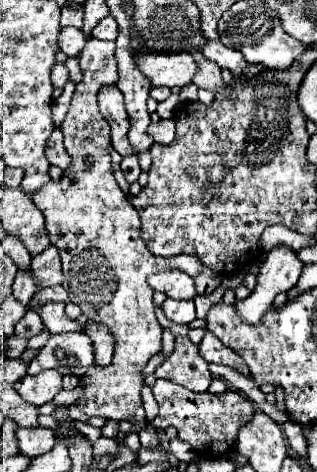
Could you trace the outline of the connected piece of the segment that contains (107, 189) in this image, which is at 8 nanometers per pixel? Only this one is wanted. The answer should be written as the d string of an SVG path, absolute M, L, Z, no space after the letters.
M90 38L80 54L80 68L82 68L82 80L76 84L76 92L70 102L70 110L60 124L60 130L64 132L64 148L68 150L72 158L72 166L64 170L60 180L50 180L40 190L32 194L34 204L42 210L46 220L46 232L50 236L50 244L58 248L58 254L62 258L62 274L70 302L78 304L88 320L102 322L110 328L112 336L116 336L114 344L114 358L112 364L106 368L100 368L92 364L86 372L86 376L80 378L80 386L84 386L84 396L80 398L78 406L88 416L104 416L106 420L128 420L132 424L144 424L144 408L142 408L142 396L140 390L144 386L142 370L148 364L148 360L162 350L162 326L156 320L154 314L154 290L148 286L146 276L150 272L164 272L164 270L182 270L186 272L196 286L198 294L212 294L220 286L220 274L216 270L206 268L196 256L172 256L172 258L158 258L148 252L140 238L140 218L130 204L128 196L120 190L114 172L112 172L112 158L110 158L110 124L104 122L104 116L98 110L98 92L102 86L114 86L116 84L116 58L114 58L114 42Z

